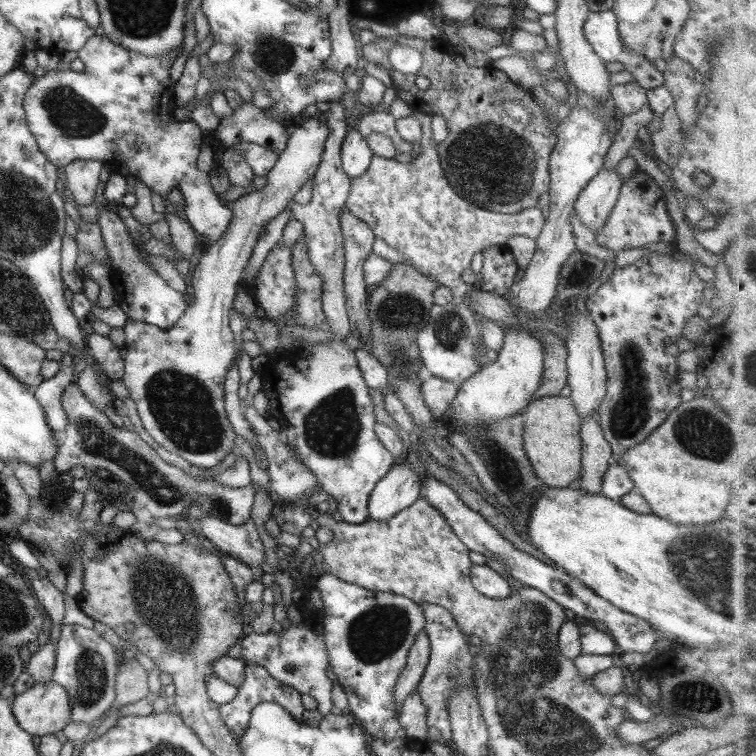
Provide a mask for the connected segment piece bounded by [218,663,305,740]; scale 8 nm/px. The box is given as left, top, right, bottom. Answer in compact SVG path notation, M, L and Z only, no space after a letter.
M254 663L246 664L244 675L244 683L238 689L238 694L236 694L235 698L228 703L220 705L220 708L218 708L224 724L230 729L234 739L238 740L238 736L242 735L242 731L246 729L246 725L250 722L250 715L253 714L254 707L257 707L260 703L279 704L282 708L286 708L297 721L300 721L300 723L305 722L303 717L305 709L298 690L281 684L270 676L270 673L264 667Z

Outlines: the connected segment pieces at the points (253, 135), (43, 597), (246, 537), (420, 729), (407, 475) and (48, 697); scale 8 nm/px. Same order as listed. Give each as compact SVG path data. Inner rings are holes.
M244 102L230 117L221 119L215 134L225 148L244 141L268 148L277 155L284 152L288 142L286 124L278 118L268 117L253 102Z
M37 576L32 580L31 588L35 598L42 604L45 615L47 615L54 625L62 625L64 620L64 594L52 584L50 578Z
M203 512L198 523L204 536L214 543L217 550L222 550L258 572L264 569L264 546L252 518L240 526L234 526Z
M418 687L404 699L398 721L400 721L402 729L406 731L406 737L420 739L422 741L428 736L426 706L422 703L422 697L418 693Z
M403 460L376 483L368 502L372 520L387 521L420 498L420 472Z
M53 681L35 684L10 703L20 728L33 737L54 735L72 721L68 691Z

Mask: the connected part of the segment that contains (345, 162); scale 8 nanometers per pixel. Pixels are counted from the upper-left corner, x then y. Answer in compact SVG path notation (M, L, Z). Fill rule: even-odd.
M352 130L346 134L342 142L341 163L350 180L362 176L368 170L374 155L360 132Z

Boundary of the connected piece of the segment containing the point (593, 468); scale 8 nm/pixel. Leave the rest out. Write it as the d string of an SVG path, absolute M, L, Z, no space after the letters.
M594 412L581 422L582 456L580 489L586 493L602 494L602 480L612 462L610 444L604 439L599 415Z

